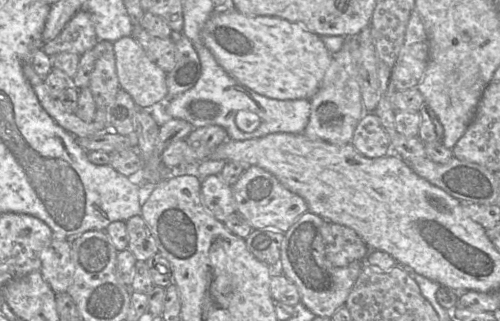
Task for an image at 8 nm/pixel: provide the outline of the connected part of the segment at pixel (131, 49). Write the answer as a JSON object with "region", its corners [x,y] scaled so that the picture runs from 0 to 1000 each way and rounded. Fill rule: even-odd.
{"region":[[[262,112],[226,134],[232,224],[246,277],[280,336],[314,324],[336,296],[334,227],[300,187]]]}

